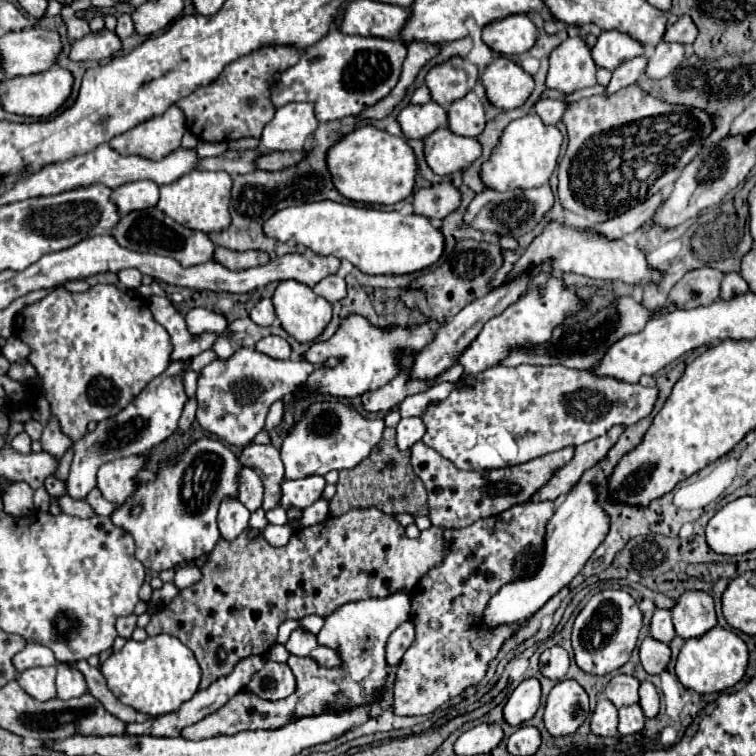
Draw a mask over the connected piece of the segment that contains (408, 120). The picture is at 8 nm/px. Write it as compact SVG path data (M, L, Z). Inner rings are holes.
M427 102L421 106L409 104L399 112L397 122L405 138L423 138L447 124L447 112L435 102Z

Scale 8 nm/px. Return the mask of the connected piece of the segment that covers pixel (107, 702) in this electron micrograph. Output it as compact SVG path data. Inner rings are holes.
M85 660L71 662L69 666L75 668L75 670L79 670L79 672L83 674L83 678L85 678L85 682L87 682L87 692L91 692L91 696L95 696L95 698L105 706L105 710L111 712L113 716L121 718L121 720L127 722L127 724L129 724L129 722L143 722L143 720L147 720L147 718L151 718L151 716L145 716L145 714L141 714L141 712L137 712L137 710L121 704L121 702L111 694L111 690L107 688L105 678L103 678L103 674L99 672L99 668L89 666Z

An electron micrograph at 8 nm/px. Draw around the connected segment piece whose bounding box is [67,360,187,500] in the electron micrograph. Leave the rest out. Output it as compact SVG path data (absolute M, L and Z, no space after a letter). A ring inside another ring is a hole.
M171 362L169 368L157 376L153 382L147 384L147 388L117 416L107 418L97 424L95 432L85 434L79 442L75 442L75 456L67 478L67 494L75 500L83 500L93 488L99 466L105 462L143 454L151 450L153 446L161 444L165 438L169 438L177 430L179 416L183 412L183 406L187 402L187 394L183 388L183 374L187 364L185 362Z

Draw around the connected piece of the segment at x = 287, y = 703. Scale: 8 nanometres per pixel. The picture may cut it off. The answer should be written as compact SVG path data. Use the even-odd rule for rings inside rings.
M397 592L387 598L371 598L361 602L351 602L335 610L325 618L321 632L317 634L317 644L339 652L343 664L339 668L327 668L311 656L299 658L289 656L287 664L291 666L297 690L283 700L263 700L259 696L251 696L251 692L237 692L223 708L205 716L197 724L183 730L183 738L187 740L205 740L211 736L233 736L245 730L271 730L281 728L283 724L291 724L291 720L299 720L303 716L317 716L319 712L327 712L327 708L335 708L335 712L343 712L347 708L375 704L377 698L383 698L383 688L387 680L387 662L385 662L385 642L391 632L409 620L411 596L407 592Z

